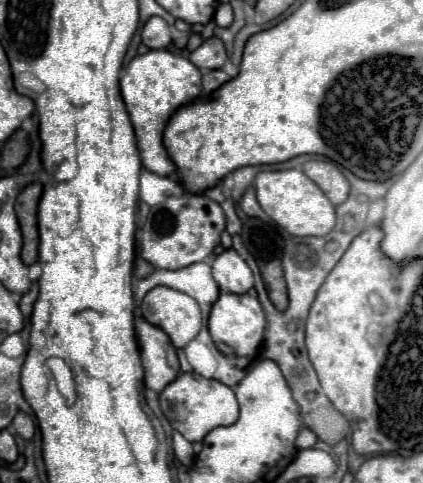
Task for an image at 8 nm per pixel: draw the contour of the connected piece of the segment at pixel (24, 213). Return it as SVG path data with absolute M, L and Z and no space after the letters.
M38 182L28 184L16 198L16 216L20 220L22 228L22 262L26 266L32 266L38 260L38 226L36 226L36 210L38 210L38 200L42 194L42 186Z

